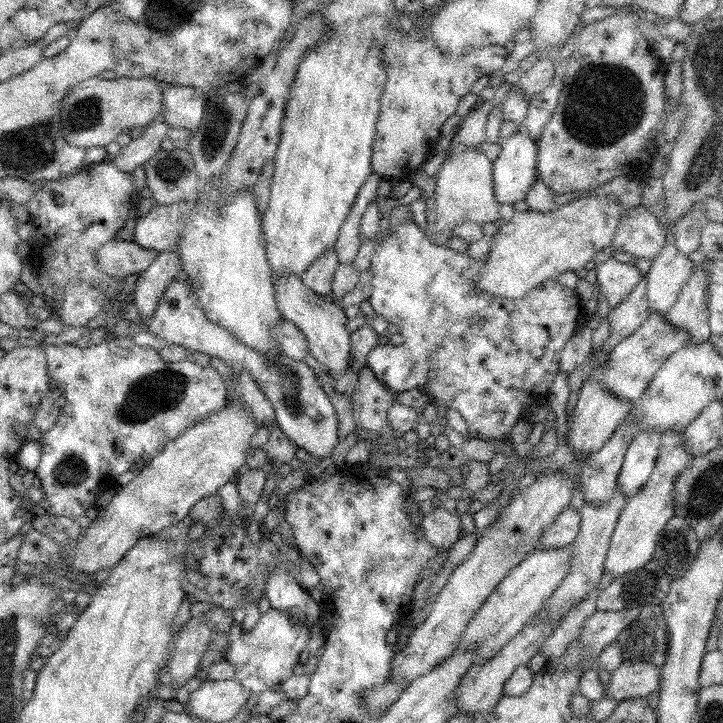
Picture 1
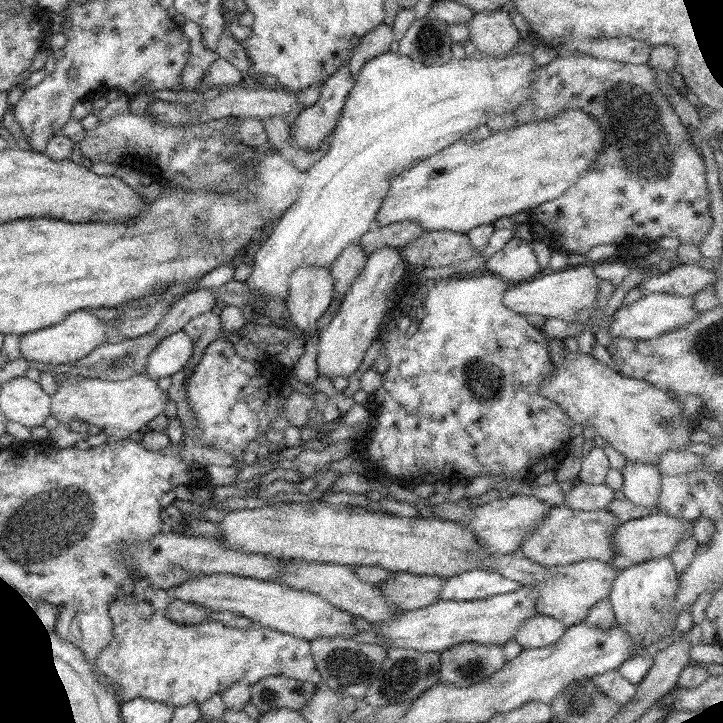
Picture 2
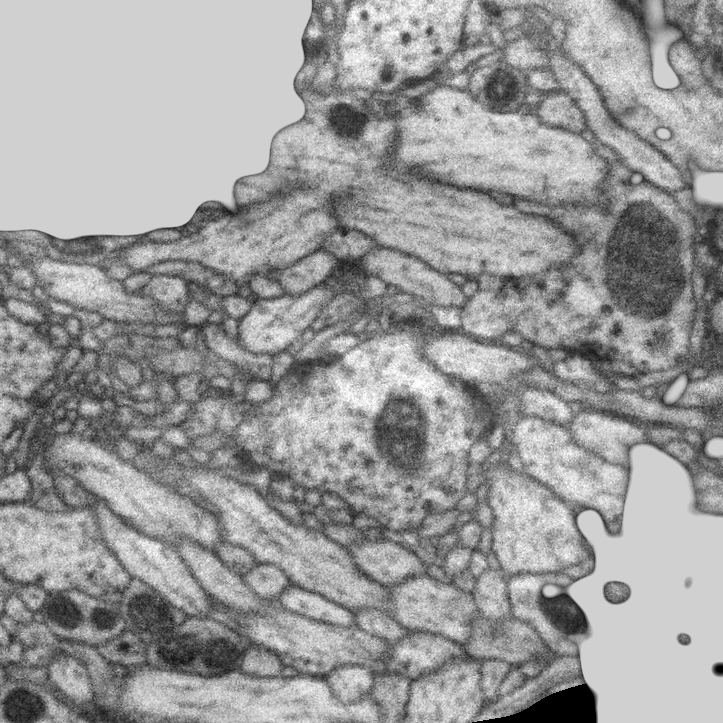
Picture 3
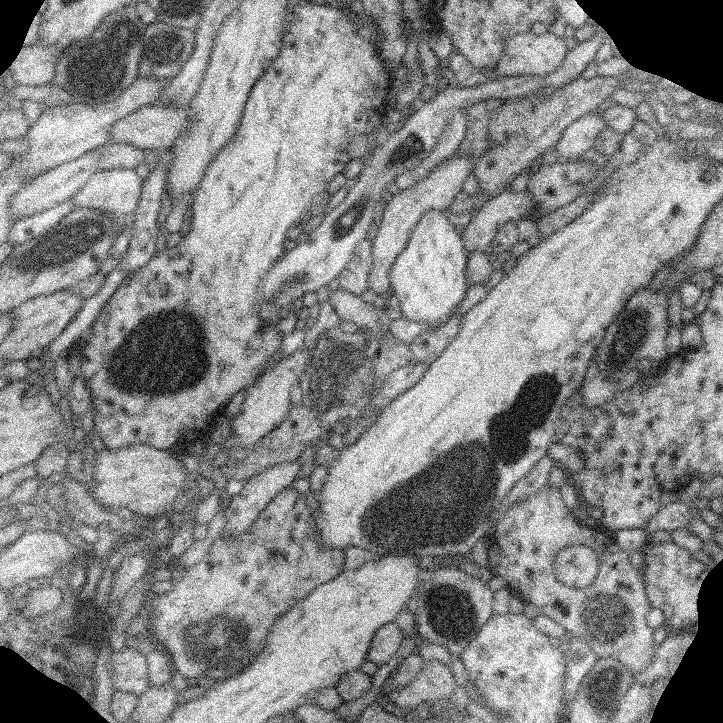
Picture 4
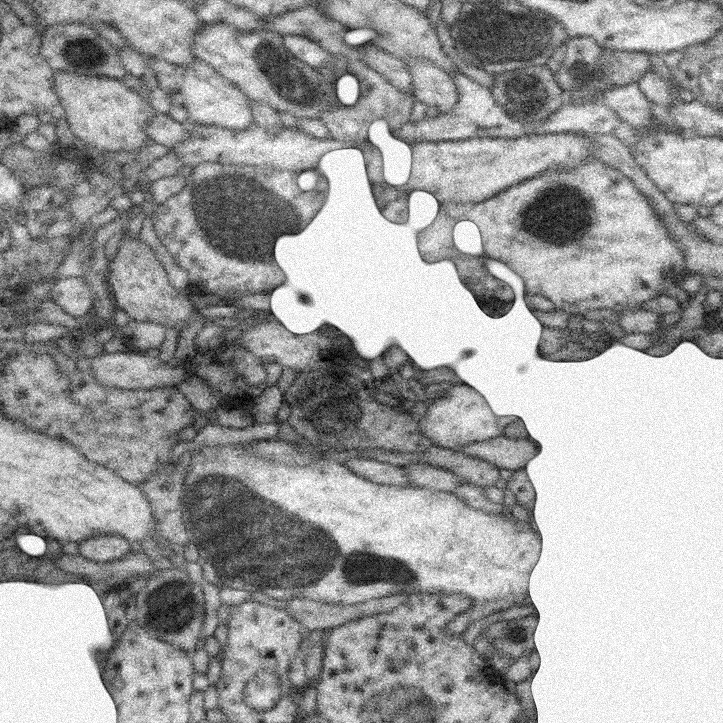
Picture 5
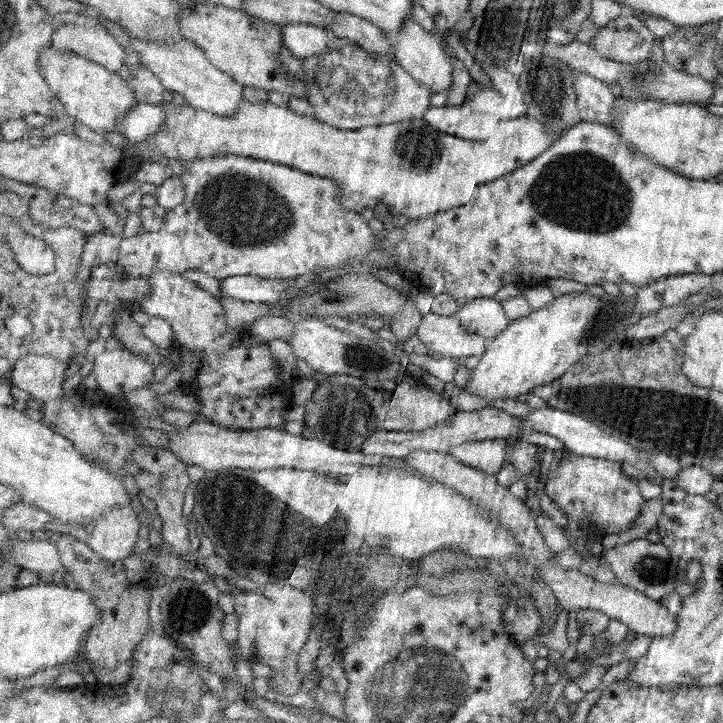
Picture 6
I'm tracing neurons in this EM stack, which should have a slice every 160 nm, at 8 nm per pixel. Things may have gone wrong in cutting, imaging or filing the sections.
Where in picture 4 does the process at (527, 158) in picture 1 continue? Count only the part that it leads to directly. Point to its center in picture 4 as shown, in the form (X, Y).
(36, 555)

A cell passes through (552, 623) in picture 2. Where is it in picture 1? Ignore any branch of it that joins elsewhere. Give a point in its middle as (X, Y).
(709, 430)

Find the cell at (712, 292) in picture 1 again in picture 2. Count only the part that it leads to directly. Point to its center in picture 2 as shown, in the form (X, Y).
(639, 596)

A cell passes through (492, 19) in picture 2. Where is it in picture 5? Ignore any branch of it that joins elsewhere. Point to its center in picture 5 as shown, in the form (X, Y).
(112, 547)

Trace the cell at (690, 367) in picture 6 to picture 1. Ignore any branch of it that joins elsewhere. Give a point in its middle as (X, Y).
(216, 701)

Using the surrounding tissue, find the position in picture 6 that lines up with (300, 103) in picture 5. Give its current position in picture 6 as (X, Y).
(309, 97)

